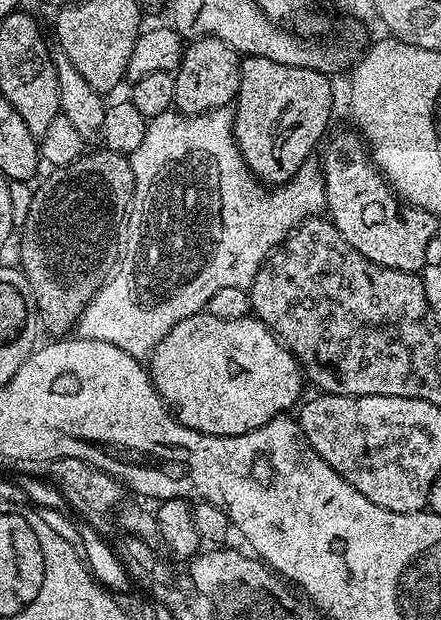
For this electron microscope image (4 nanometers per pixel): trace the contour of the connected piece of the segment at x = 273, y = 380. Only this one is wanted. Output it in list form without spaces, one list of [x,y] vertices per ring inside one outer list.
[[[202,311],[184,317],[154,346],[147,368],[149,378],[157,388],[158,398],[168,406],[178,423],[212,437],[234,437],[263,427],[273,417],[280,417],[289,411],[293,404],[294,408],[302,396],[303,374],[300,365],[290,349],[285,348],[255,315],[221,319]]]

